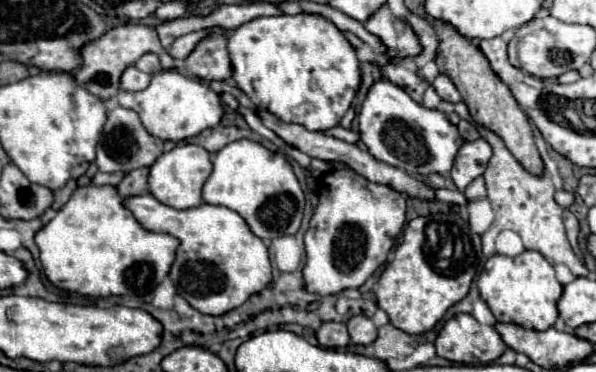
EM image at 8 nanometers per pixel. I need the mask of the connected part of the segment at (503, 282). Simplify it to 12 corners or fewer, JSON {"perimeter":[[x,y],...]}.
{"perimeter":[[538,251],[492,255],[478,291],[500,323],[546,331],[562,285]]}

